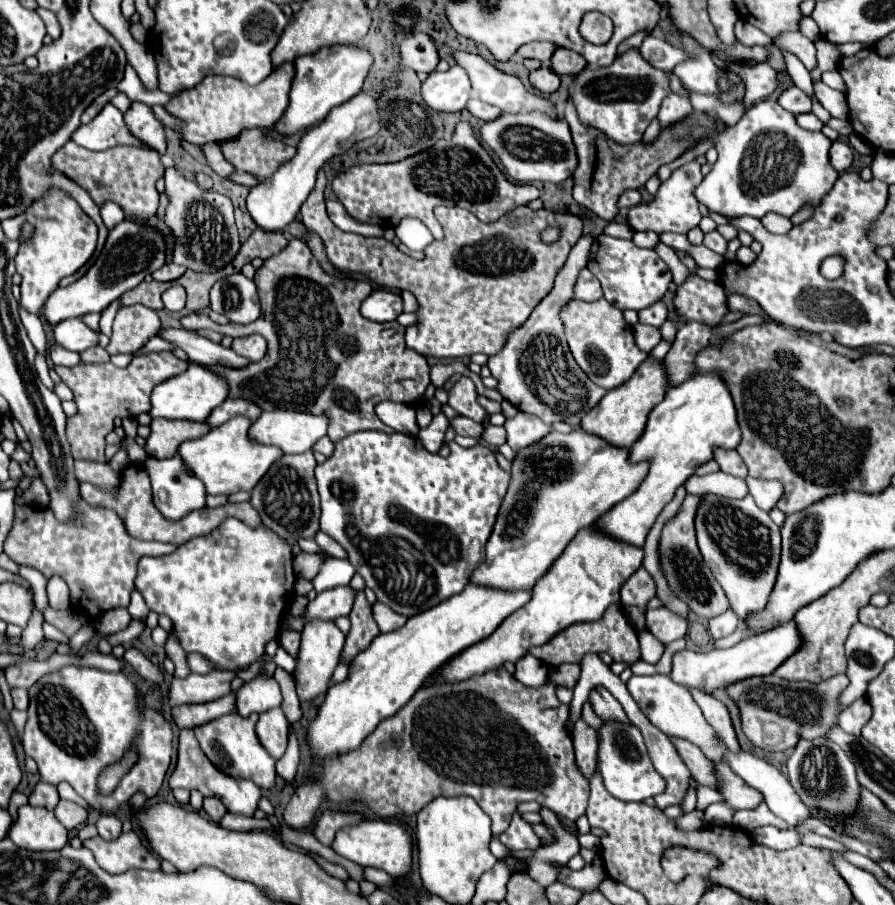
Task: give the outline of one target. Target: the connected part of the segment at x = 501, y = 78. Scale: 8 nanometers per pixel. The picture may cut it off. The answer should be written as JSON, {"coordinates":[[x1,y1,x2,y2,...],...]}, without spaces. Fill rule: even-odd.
{"coordinates":[[455,52,455,60,457,64,461,64,463,68,467,68,469,72,469,78,471,78,471,84,473,84,473,92,475,96,485,102,485,104,491,104,491,106,497,106,501,108,501,112,509,112,509,114,521,114,521,112,543,112,551,118,559,118,559,110,553,102,549,102,547,98,543,96,537,96,537,94,531,94,529,90,525,90,523,82,515,76,515,74,507,74,503,70,499,70,497,66,493,66,491,62,487,62,485,58,477,56,477,54,467,54,467,52]]}

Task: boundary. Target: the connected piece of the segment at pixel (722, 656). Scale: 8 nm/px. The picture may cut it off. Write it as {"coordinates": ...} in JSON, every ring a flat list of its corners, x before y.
{"coordinates":[[789,620,787,624,781,624,759,636,747,638,731,648,721,648,721,650,711,650,711,652,695,652,695,650,675,652,671,658,673,662,671,678,683,686,693,686,703,692,713,692,717,688,725,688,727,684,733,684,735,680,773,674,801,646,803,646,803,638,797,630,797,624,795,620]]}

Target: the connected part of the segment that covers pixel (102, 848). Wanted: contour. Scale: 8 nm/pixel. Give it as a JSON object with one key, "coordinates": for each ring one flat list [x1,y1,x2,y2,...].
{"coordinates":[[135,832,121,834,111,842,103,840,101,836,95,836,87,840,83,846,93,852,97,864,109,874,123,874,131,868,161,870,159,858]]}

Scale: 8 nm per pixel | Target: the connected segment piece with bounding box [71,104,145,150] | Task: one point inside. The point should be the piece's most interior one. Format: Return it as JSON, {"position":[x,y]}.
{"position":[107,130]}

